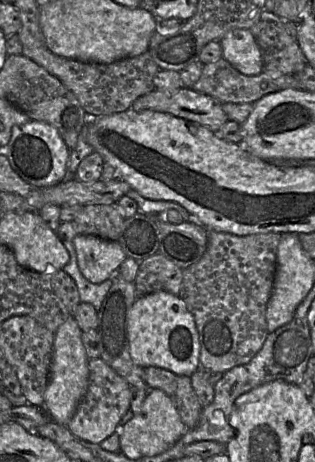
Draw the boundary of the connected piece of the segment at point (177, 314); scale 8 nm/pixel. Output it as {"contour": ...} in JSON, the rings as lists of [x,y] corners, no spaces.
{"contour":[[[156,291],[137,297],[129,314],[128,340],[130,356],[140,367],[159,367],[188,377],[201,367],[194,317],[184,300],[172,293]]]}

